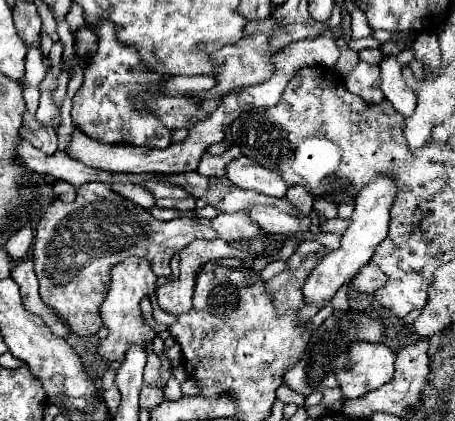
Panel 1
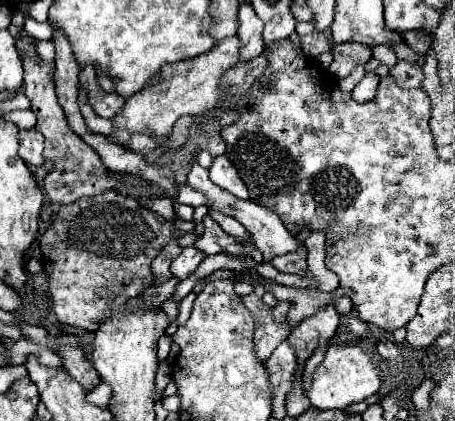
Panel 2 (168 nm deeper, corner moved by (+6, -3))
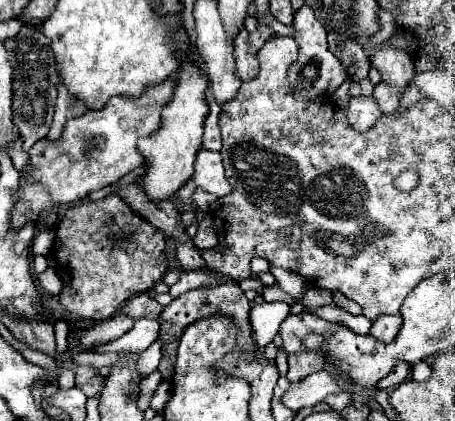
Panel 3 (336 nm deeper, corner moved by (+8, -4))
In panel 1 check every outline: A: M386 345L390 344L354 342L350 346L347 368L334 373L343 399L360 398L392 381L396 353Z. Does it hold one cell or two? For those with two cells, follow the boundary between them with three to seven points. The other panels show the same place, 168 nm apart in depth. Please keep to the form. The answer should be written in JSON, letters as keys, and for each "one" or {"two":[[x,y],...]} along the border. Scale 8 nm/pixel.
{"A":"one"}

